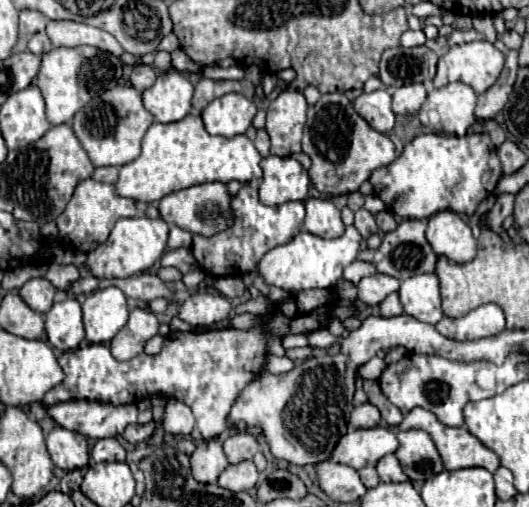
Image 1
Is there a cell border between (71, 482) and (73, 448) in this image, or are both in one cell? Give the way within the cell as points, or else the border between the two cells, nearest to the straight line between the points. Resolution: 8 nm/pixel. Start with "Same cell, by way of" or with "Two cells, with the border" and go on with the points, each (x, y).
Two cells, with the border (66, 471), (72, 471), (77, 469), (84, 470)

